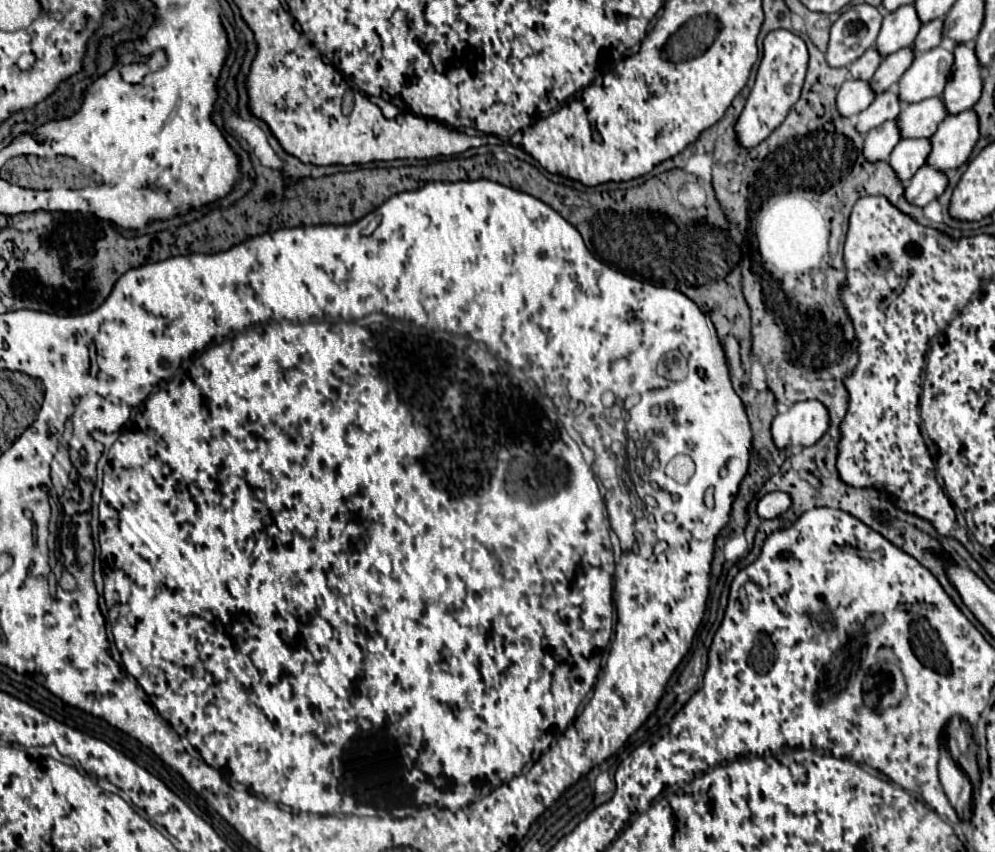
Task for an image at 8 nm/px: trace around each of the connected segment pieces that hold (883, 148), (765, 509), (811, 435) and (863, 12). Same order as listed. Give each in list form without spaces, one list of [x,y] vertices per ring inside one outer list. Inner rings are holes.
[[[887,120],[881,126],[873,128],[867,136],[865,136],[865,148],[863,154],[867,156],[867,160],[875,162],[875,160],[889,160],[889,154],[893,152],[895,144],[901,140],[901,130],[897,120]]]
[[[769,492],[757,504],[759,518],[777,518],[785,514],[791,506],[791,496],[787,492]]]
[[[803,400],[793,404],[787,412],[777,414],[771,426],[773,432],[773,440],[779,448],[787,448],[787,446],[811,446],[815,444],[825,432],[829,430],[829,410],[825,408],[825,404],[821,404],[819,400]]]
[[[859,4],[843,12],[831,26],[831,40],[827,50],[827,62],[831,66],[849,66],[867,48],[875,46],[881,14],[875,6]]]

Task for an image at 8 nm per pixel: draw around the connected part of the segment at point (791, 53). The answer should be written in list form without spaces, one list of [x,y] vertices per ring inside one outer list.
[[[771,30],[763,40],[763,60],[757,70],[755,86],[747,98],[747,104],[737,120],[737,134],[745,148],[763,142],[787,116],[797,102],[807,70],[807,46],[789,30]]]

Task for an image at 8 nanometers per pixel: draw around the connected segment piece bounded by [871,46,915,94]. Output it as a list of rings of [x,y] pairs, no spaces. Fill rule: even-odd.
[[[905,46],[899,52],[893,52],[891,56],[883,58],[881,66],[877,68],[871,86],[875,90],[875,94],[889,90],[893,84],[897,84],[901,80],[901,76],[905,74],[905,70],[911,66],[911,60],[915,58],[915,48],[913,46]]]

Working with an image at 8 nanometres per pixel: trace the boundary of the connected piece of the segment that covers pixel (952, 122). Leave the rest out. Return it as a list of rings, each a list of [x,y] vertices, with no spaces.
[[[965,110],[947,116],[931,136],[931,152],[927,164],[943,172],[961,166],[973,152],[979,140],[979,118],[975,110]]]

